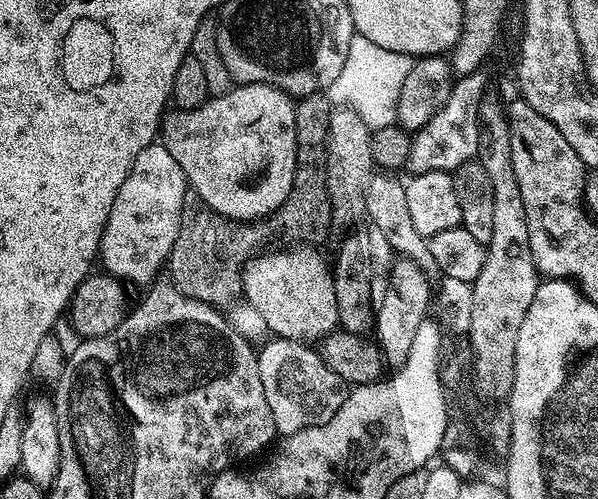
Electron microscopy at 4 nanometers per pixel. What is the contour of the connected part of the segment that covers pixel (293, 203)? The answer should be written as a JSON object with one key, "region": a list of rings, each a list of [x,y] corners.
{"region":[[[324,92],[305,94],[296,102],[296,175],[290,196],[281,204],[275,216],[259,224],[241,225],[233,222],[231,218],[215,214],[197,194],[189,192],[182,200],[182,220],[178,224],[178,236],[166,263],[166,274],[186,297],[205,302],[207,306],[225,308],[224,306],[230,305],[236,297],[239,299],[243,295],[245,267],[264,250],[263,246],[270,245],[275,238],[280,238],[283,234],[285,240],[290,242],[288,244],[310,244],[306,242],[327,240],[328,229],[334,226],[326,184],[326,140],[333,107],[329,95]]]}

